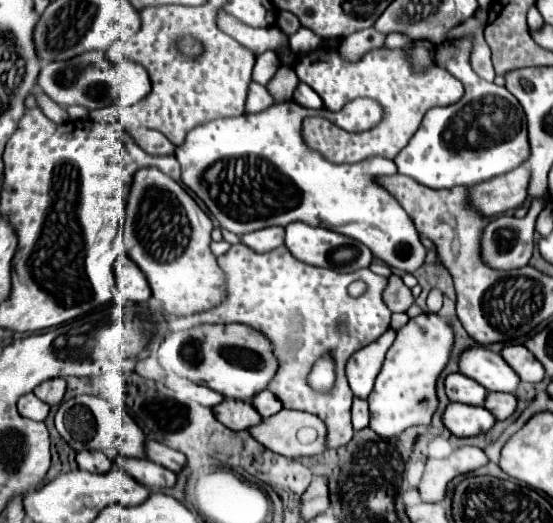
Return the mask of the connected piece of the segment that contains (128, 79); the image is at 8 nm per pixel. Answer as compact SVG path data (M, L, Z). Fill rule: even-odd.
M88 51L70 61L54 61L46 63L38 75L38 87L58 105L82 105L86 109L100 109L114 103L114 99L126 101L126 105L134 105L150 93L150 79L142 65L124 59L120 65L110 65L104 59L102 51Z

